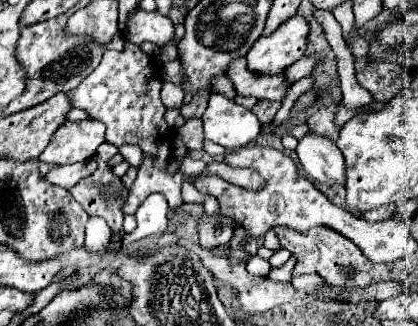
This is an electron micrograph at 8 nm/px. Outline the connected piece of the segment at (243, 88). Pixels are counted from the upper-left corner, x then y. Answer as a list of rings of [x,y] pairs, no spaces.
[[[240,59],[232,63],[232,69],[228,69],[228,77],[234,83],[234,89],[242,97],[256,97],[256,99],[268,99],[268,101],[284,101],[290,85],[286,79],[286,71],[276,75],[266,73],[252,73],[248,69],[248,61]]]

